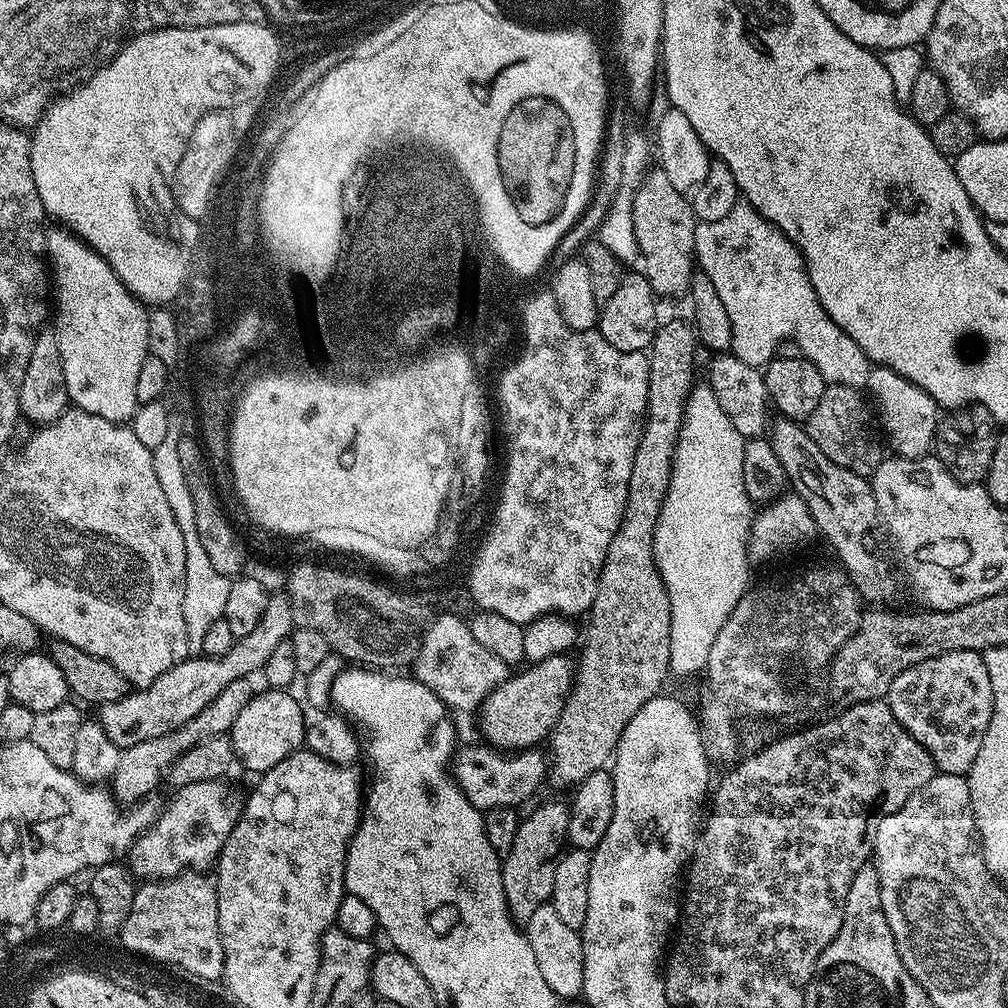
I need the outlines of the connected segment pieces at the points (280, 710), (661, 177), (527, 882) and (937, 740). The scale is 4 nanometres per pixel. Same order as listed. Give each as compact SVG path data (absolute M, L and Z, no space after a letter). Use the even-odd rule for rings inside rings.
M263 690L253 695L252 701L242 706L242 714L234 718L230 733L236 759L245 764L255 774L268 772L278 762L286 759L290 753L297 751L305 743L306 721L300 704L288 690Z
M658 166L652 169L636 184L633 194L634 235L637 238L637 250L642 271L648 277L650 286L657 297L680 296L689 291L694 271L696 247L694 230L697 226L696 215L692 212L689 197L674 190L666 170Z
M548 800L540 804L532 813L521 819L518 834L514 834L514 846L502 857L500 873L502 886L506 894L508 912L513 920L526 926L538 910L540 904L547 904L552 899L554 890L554 870L566 848L568 839L568 814L570 808L560 800Z
M950 650L950 654L938 654L938 658L926 658L926 662L910 666L910 670L902 670L902 674L898 674L890 686L886 703L902 727L915 740L922 742L922 746L926 746L940 772L967 777L974 766L974 758L978 758L978 750L982 750L982 734L986 734L986 726L990 726L992 717L990 673L986 670L981 653L974 650Z

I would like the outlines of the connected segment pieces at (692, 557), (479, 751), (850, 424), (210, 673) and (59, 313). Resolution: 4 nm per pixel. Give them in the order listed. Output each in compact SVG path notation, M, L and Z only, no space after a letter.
M693 383L672 459L668 493L652 535L656 569L670 598L668 666L675 675L705 671L718 630L750 587L748 541L754 505L742 482L744 441L734 430L734 422L726 418L726 410L718 406L712 385Z
M460 746L453 755L450 772L474 807L481 810L516 808L539 790L540 783L549 775L550 760L536 748L507 752L491 746Z
M837 384L827 385L806 427L810 438L814 438L818 445L818 450L822 450L830 462L838 462L838 466L846 466L846 470L854 470L854 474L871 477L878 470L880 461L885 459L886 452L882 447L882 436L873 409L857 389Z
M284 594L269 595L258 626L254 626L250 634L237 638L226 654L220 657L193 655L166 670L166 674L158 674L150 686L129 691L121 700L99 705L98 723L102 730L106 730L106 738L123 750L138 746L138 742L150 742L150 738L162 738L162 734L170 734L170 730L178 730L178 726L190 722L194 714L206 710L206 706L210 706L210 702L214 702L230 682L247 680L253 675L251 672L259 673L266 666L271 651L291 637L295 624L291 599Z
M56 226L47 233L46 236L46 260L50 265L50 284L54 289L54 316L56 312L56 325L54 331L58 338L58 350L62 354L62 374L66 374L66 390L68 391L69 401L75 407L86 410L90 414L98 414L98 418L106 418L115 424L123 424L131 421L132 415L136 413L138 407L134 389L138 386L138 373L142 362L148 355L148 314L149 309L140 303L140 300L134 294L130 294L128 287L120 281L118 274L105 262L90 245L73 236L67 228Z

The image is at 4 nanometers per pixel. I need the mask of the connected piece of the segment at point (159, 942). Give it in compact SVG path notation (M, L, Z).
M200 870L181 872L169 880L149 879L137 887L134 906L120 928L132 948L182 964L192 972L220 980L224 975L224 951L218 930L216 881Z

